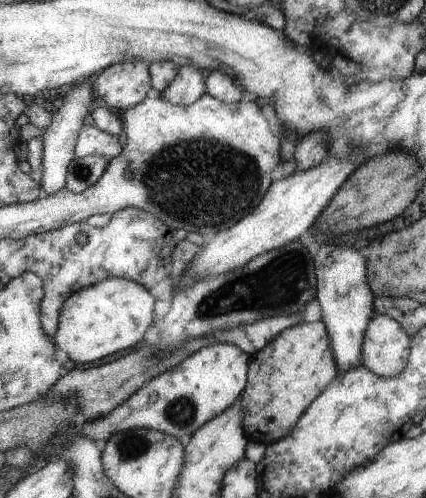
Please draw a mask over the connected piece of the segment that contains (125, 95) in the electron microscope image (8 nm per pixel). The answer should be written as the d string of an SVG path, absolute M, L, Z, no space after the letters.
M145 62L111 66L93 82L95 99L119 112L134 108L154 94L150 65Z

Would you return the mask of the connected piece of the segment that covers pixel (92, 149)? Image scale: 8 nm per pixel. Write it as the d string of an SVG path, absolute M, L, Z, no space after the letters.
M90 122L81 130L76 147L76 157L79 159L90 156L105 156L109 162L120 156L124 151L119 138L111 133L101 131Z

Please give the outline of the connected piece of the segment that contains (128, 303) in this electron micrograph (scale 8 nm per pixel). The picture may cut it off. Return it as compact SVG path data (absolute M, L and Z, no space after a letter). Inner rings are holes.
M109 278L96 286L83 288L65 304L54 344L76 364L93 364L111 354L135 348L143 342L153 322L155 304L155 294L125 278Z

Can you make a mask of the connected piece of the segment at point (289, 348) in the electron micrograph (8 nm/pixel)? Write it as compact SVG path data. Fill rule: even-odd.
M313 320L311 323L299 323L284 330L269 344L266 344L257 354L252 355L249 367L248 387L241 398L246 407L244 429L248 439L264 445L270 445L292 433L300 422L305 411L323 394L324 390L340 375L332 344L325 323Z

